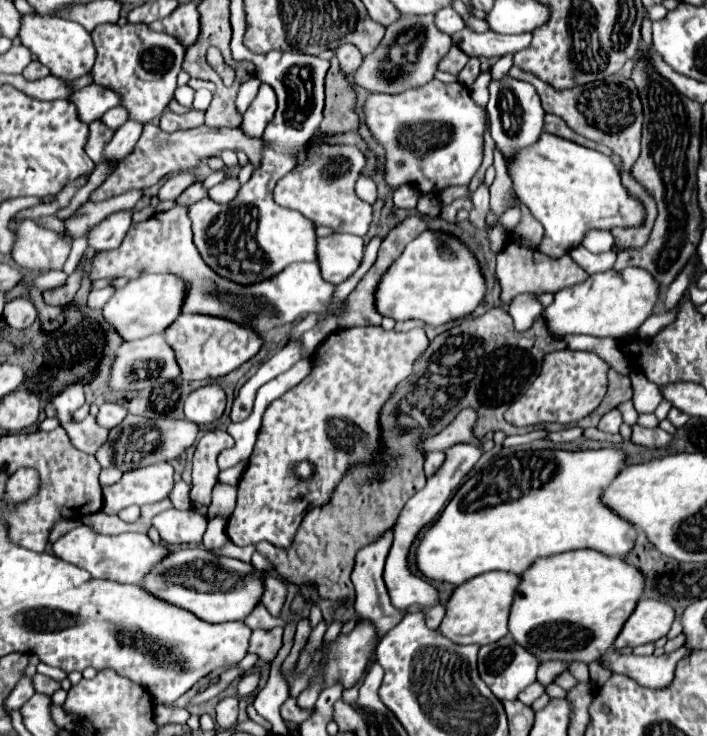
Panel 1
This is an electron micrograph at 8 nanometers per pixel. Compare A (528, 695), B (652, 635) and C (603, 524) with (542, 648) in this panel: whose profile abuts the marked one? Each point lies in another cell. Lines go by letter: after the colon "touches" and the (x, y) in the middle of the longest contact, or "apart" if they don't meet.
A: apart
B: touches (625, 622)
C: touches (573, 550)

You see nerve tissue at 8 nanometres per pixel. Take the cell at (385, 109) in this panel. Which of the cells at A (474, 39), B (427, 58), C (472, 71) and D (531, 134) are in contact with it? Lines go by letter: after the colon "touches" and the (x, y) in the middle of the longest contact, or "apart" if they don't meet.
A: apart
B: touches (403, 91)
C: touches (463, 84)
D: touches (486, 117)

